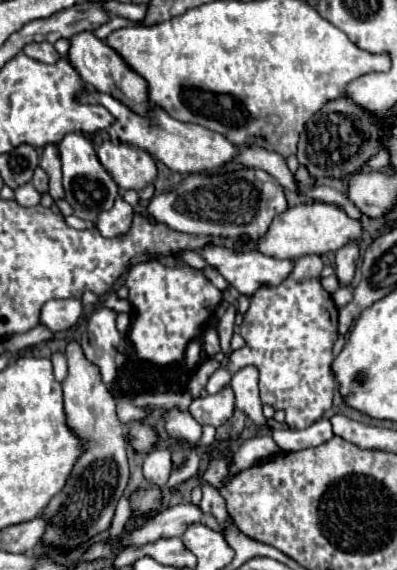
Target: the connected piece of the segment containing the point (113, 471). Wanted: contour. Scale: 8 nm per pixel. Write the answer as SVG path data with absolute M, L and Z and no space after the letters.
M70 340L66 344L66 358L68 358L68 376L62 382L64 410L68 426L84 442L84 454L78 458L62 492L58 492L50 500L50 504L42 514L48 520L44 540L54 546L76 548L82 542L90 540L94 534L110 526L116 504L124 494L128 482L128 462L126 462L124 424L116 416L116 400L102 382L98 366L86 360L82 346L76 340Z

